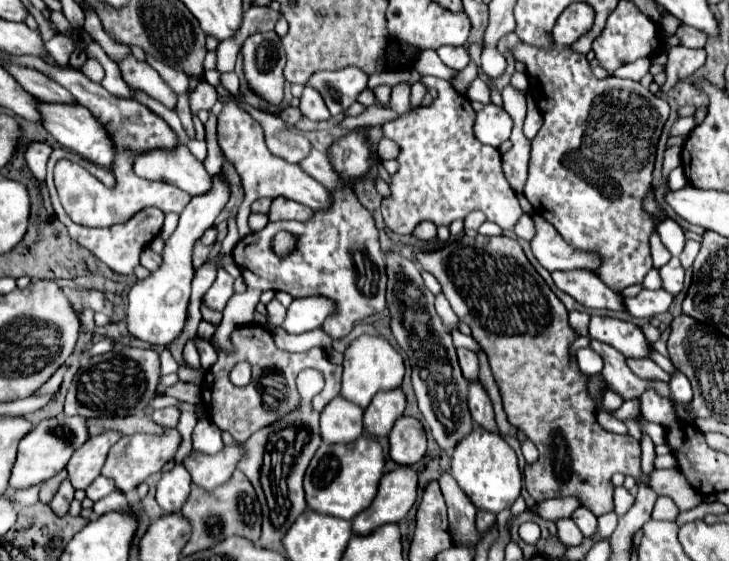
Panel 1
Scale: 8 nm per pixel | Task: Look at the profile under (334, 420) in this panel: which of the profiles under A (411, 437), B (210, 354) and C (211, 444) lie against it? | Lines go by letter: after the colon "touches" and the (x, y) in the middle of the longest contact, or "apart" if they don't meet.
A: apart
B: apart
C: apart

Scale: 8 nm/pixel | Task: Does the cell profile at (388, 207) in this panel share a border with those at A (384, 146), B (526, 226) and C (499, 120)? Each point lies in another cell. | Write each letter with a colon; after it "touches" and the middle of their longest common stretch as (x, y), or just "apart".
A: touches (396, 143)
B: touches (517, 221)
C: touches (477, 138)

